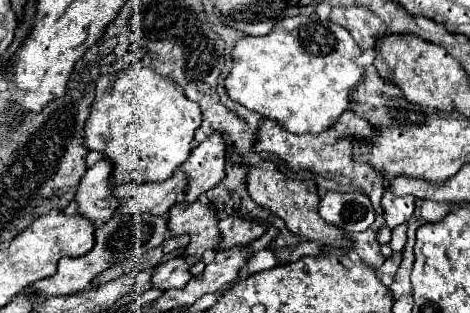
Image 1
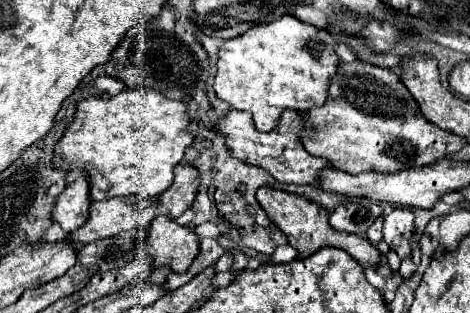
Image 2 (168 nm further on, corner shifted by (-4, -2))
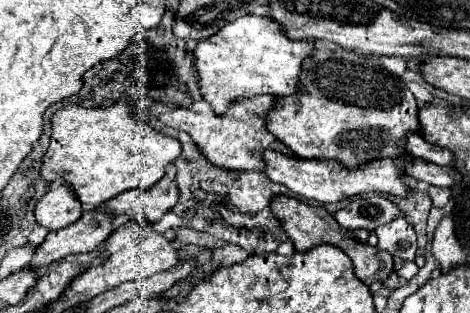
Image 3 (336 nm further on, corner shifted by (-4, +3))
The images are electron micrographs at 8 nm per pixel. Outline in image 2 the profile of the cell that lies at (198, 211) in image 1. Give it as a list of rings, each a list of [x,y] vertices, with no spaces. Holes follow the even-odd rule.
[[[156,214],[150,228],[138,228],[138,256],[152,262],[152,268],[166,266],[172,272],[186,272],[198,254],[198,234],[180,226],[166,214]]]

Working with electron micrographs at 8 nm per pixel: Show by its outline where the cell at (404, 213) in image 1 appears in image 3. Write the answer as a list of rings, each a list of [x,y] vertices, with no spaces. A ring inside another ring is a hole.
[[[404,215],[392,219],[386,225],[380,225],[380,229],[376,229],[376,235],[378,235],[380,249],[384,249],[390,255],[400,257],[404,261],[414,261],[414,257],[416,257],[416,233]]]

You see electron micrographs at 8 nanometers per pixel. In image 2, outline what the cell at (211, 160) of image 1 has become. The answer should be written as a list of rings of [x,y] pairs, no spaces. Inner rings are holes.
[[[184,164],[174,168],[174,182],[168,190],[158,196],[158,206],[166,212],[168,218],[178,218],[188,210],[196,198],[196,188],[200,184],[198,170]]]

